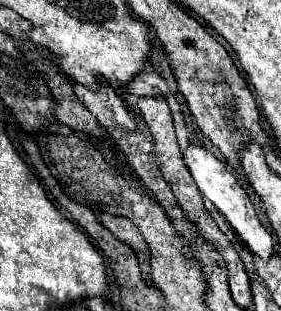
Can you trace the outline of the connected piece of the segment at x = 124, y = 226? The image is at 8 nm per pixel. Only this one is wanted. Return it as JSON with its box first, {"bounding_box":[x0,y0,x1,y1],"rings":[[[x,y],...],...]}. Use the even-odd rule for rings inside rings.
{"bounding_box":[98,214,152,286],"rings":[[[100,214],[98,218],[100,218],[100,222],[102,222],[118,240],[130,244],[130,246],[136,250],[142,276],[144,276],[144,280],[152,286],[152,280],[150,280],[150,252],[148,252],[148,248],[146,248],[146,244],[144,244],[144,238],[142,238],[140,230],[138,230],[128,218],[110,216],[110,214]]]}

